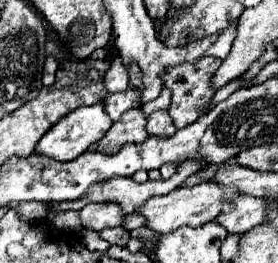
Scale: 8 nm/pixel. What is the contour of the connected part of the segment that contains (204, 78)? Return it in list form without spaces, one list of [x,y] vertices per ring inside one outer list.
[[[202,57],[196,63],[176,65],[166,71],[162,81],[164,87],[172,91],[172,103],[168,111],[178,129],[206,113],[204,107],[214,95],[214,89],[210,89],[210,79],[218,67],[220,59]]]

